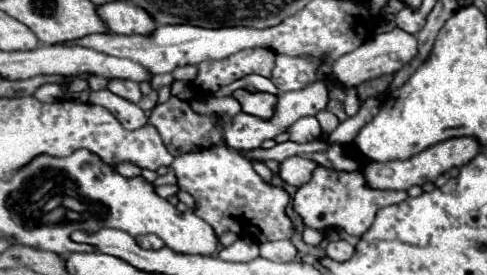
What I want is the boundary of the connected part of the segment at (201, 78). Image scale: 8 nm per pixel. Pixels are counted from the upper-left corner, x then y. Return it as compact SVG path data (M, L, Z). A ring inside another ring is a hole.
M244 49L222 61L204 61L198 65L198 77L194 79L196 89L218 91L222 85L228 85L248 73L260 73L270 77L274 67L274 51L270 49Z

